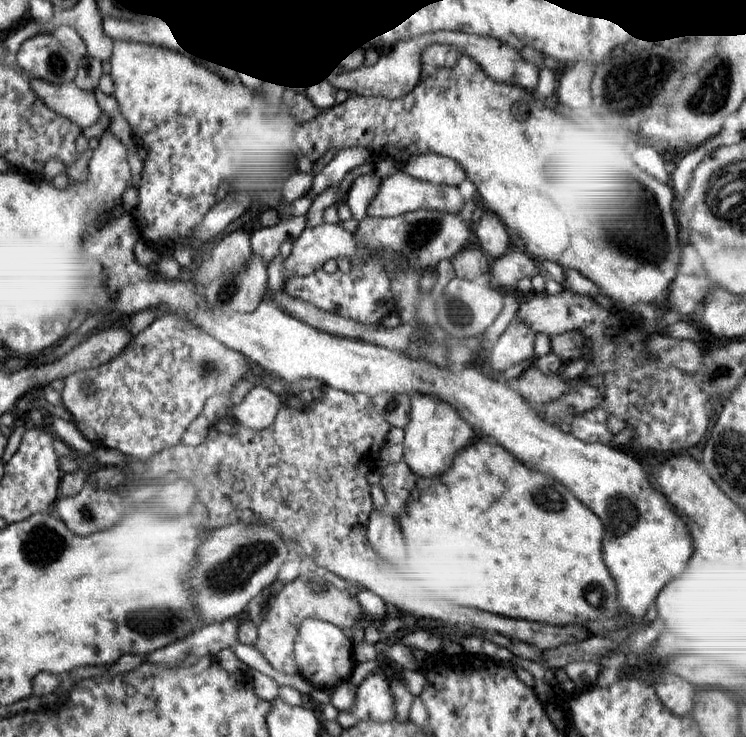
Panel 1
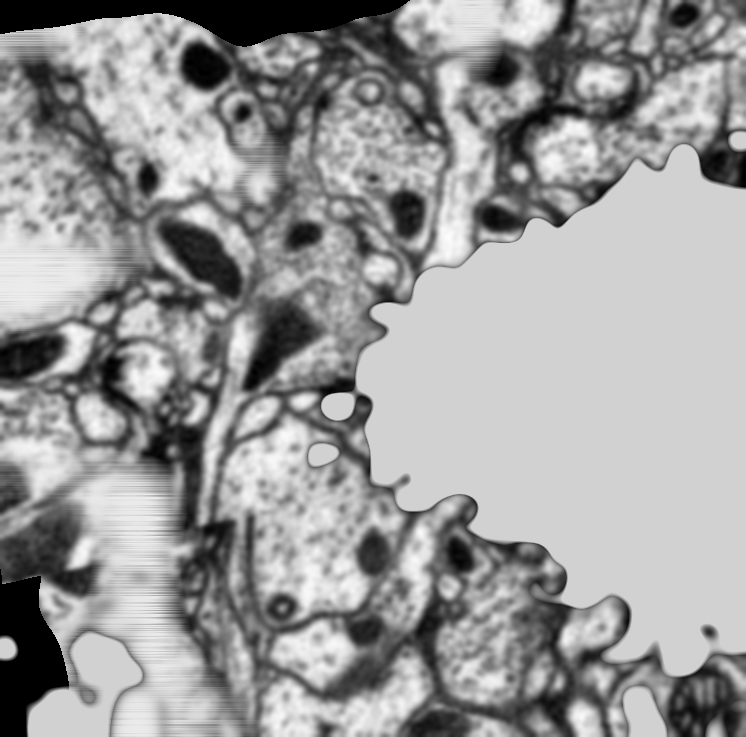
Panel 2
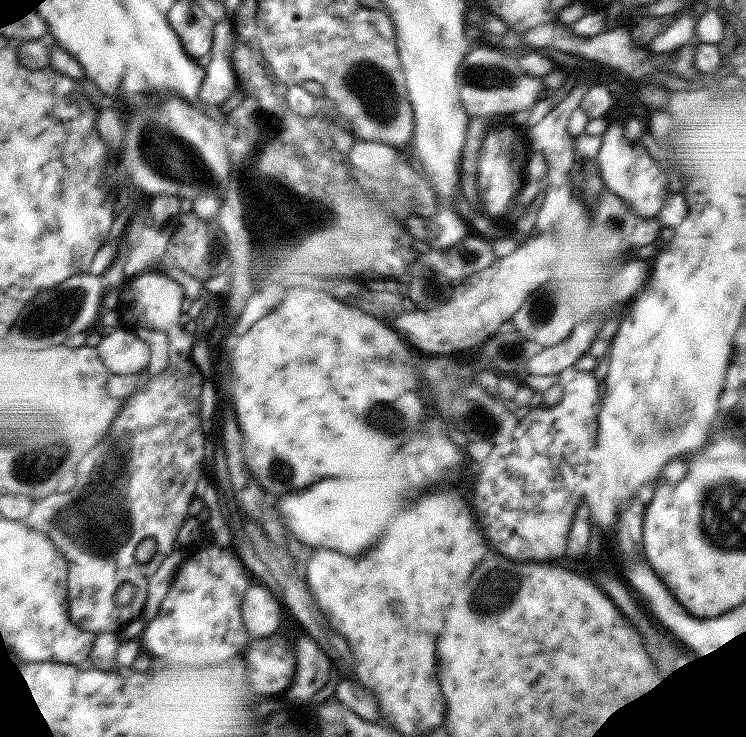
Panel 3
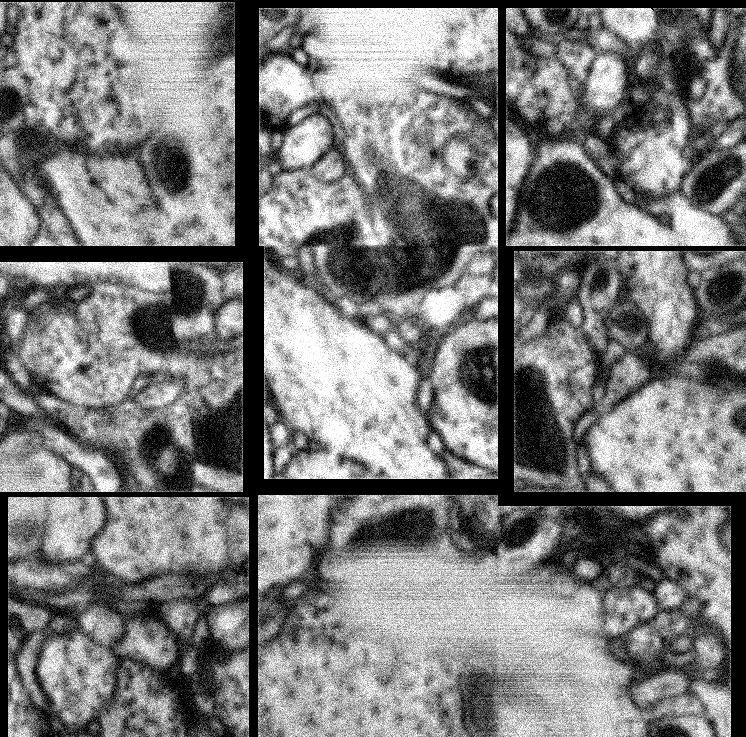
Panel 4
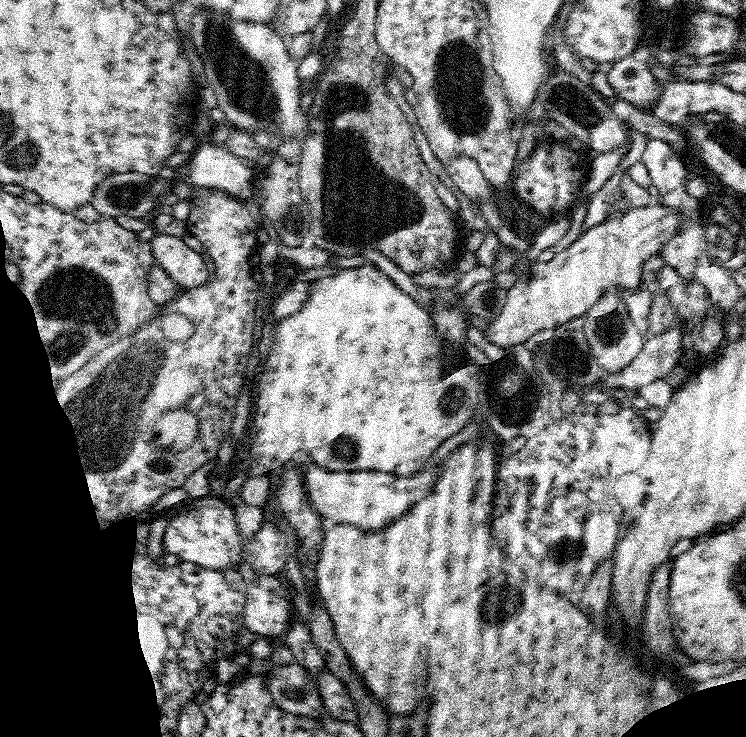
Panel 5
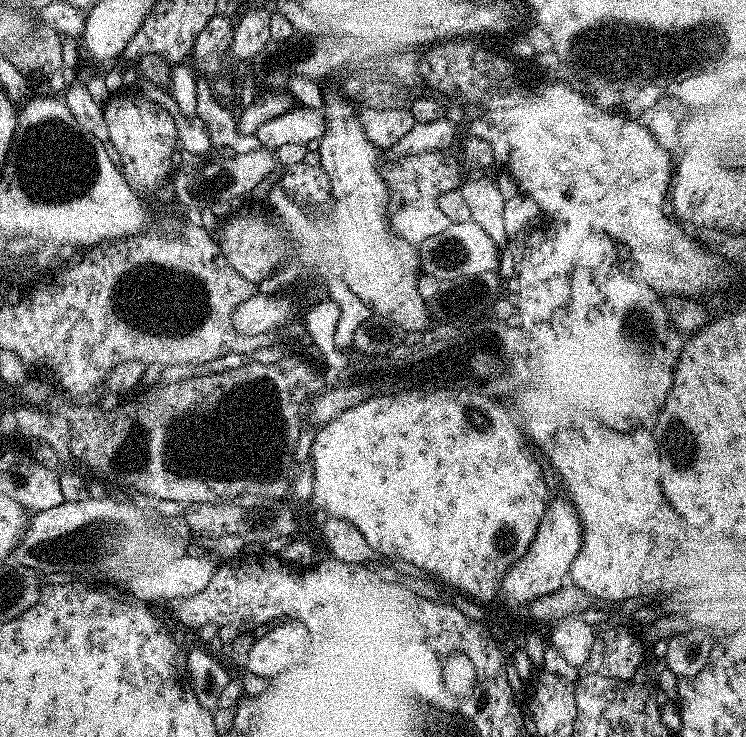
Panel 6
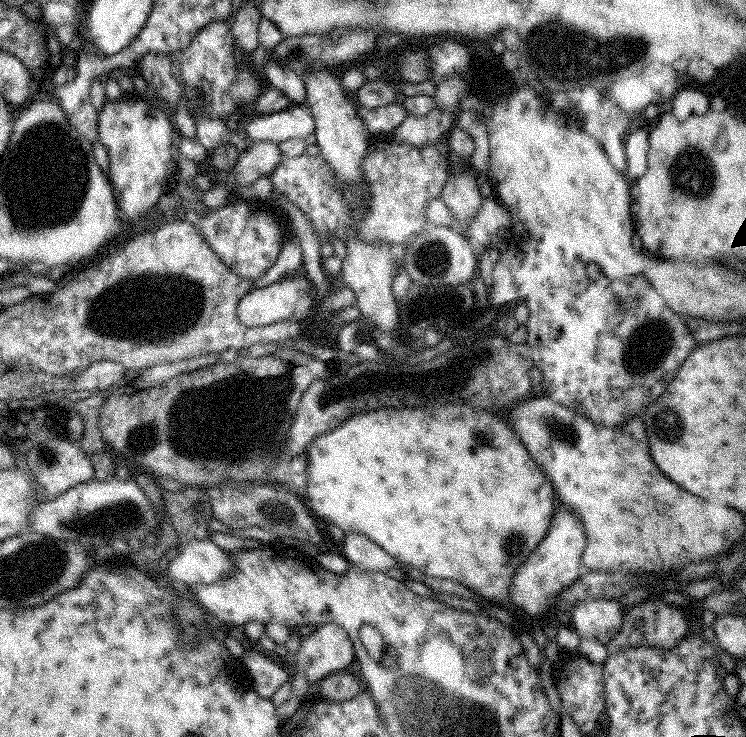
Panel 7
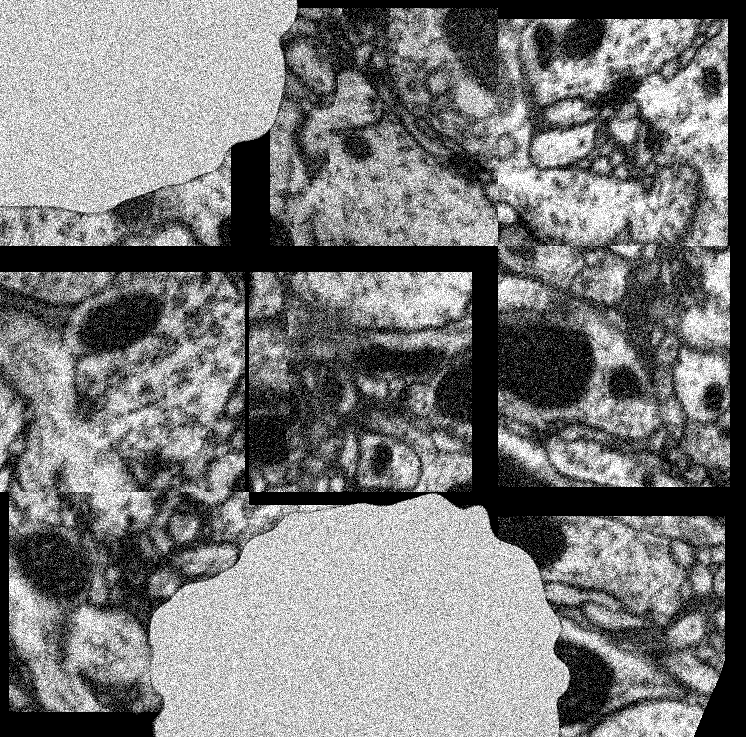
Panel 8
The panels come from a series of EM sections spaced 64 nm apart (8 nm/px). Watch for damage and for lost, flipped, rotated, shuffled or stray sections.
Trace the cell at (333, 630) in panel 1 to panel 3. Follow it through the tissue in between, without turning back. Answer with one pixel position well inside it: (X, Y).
(119, 493)

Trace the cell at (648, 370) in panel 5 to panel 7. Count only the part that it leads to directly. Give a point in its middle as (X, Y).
(462, 194)

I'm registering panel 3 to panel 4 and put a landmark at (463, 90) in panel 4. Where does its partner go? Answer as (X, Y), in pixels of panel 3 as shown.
(213, 442)

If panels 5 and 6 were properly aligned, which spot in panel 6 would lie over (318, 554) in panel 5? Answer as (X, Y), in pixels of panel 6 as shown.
(591, 595)

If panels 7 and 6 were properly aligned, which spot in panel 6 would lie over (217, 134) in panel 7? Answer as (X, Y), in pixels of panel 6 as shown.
(220, 133)

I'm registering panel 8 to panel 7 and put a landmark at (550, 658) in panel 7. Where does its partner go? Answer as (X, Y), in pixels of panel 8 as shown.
(364, 35)

